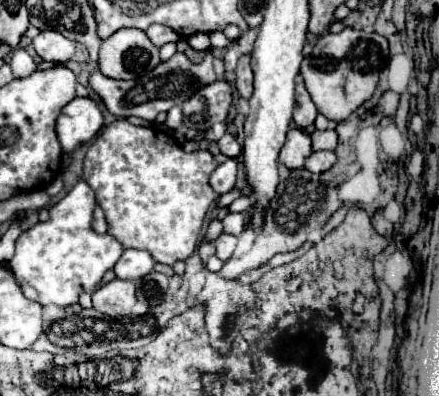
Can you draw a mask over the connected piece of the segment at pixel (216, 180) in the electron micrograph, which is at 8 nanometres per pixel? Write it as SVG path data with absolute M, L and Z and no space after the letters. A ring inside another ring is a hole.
M227 159L223 165L219 165L213 175L211 175L211 187L223 195L227 191L231 191L235 187L235 179L237 179L237 163L233 159Z

